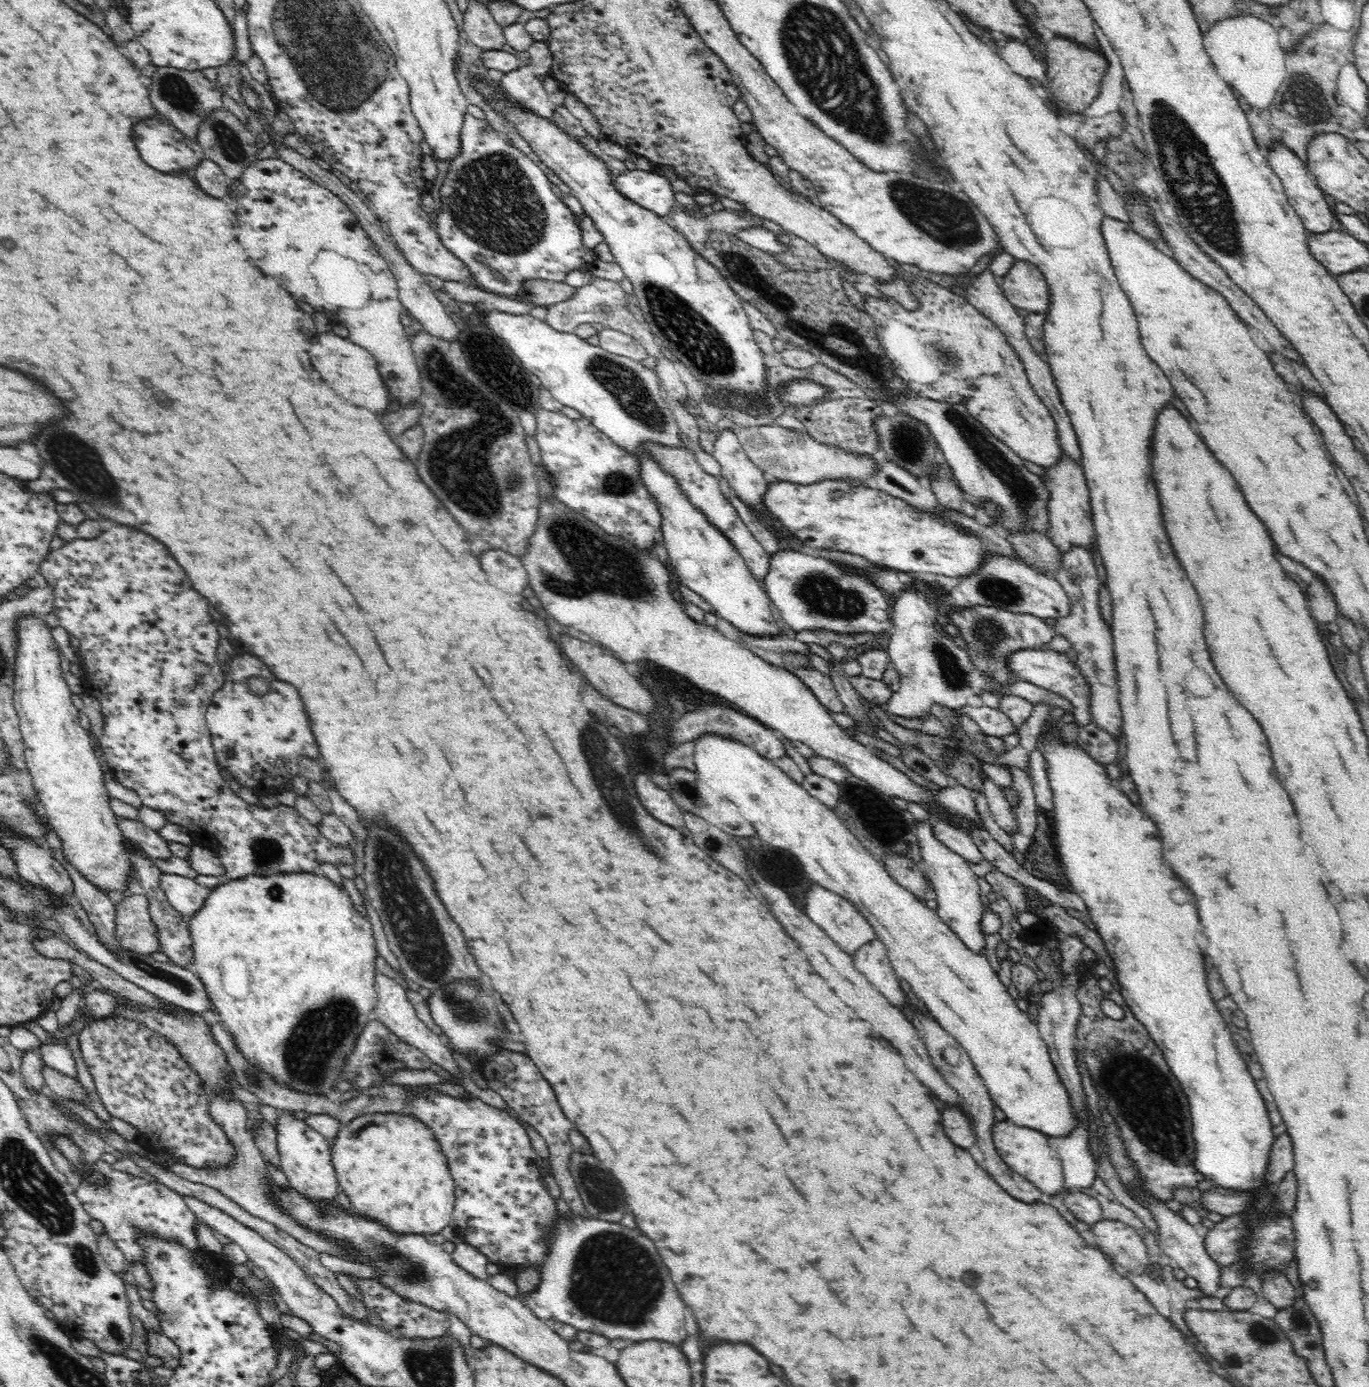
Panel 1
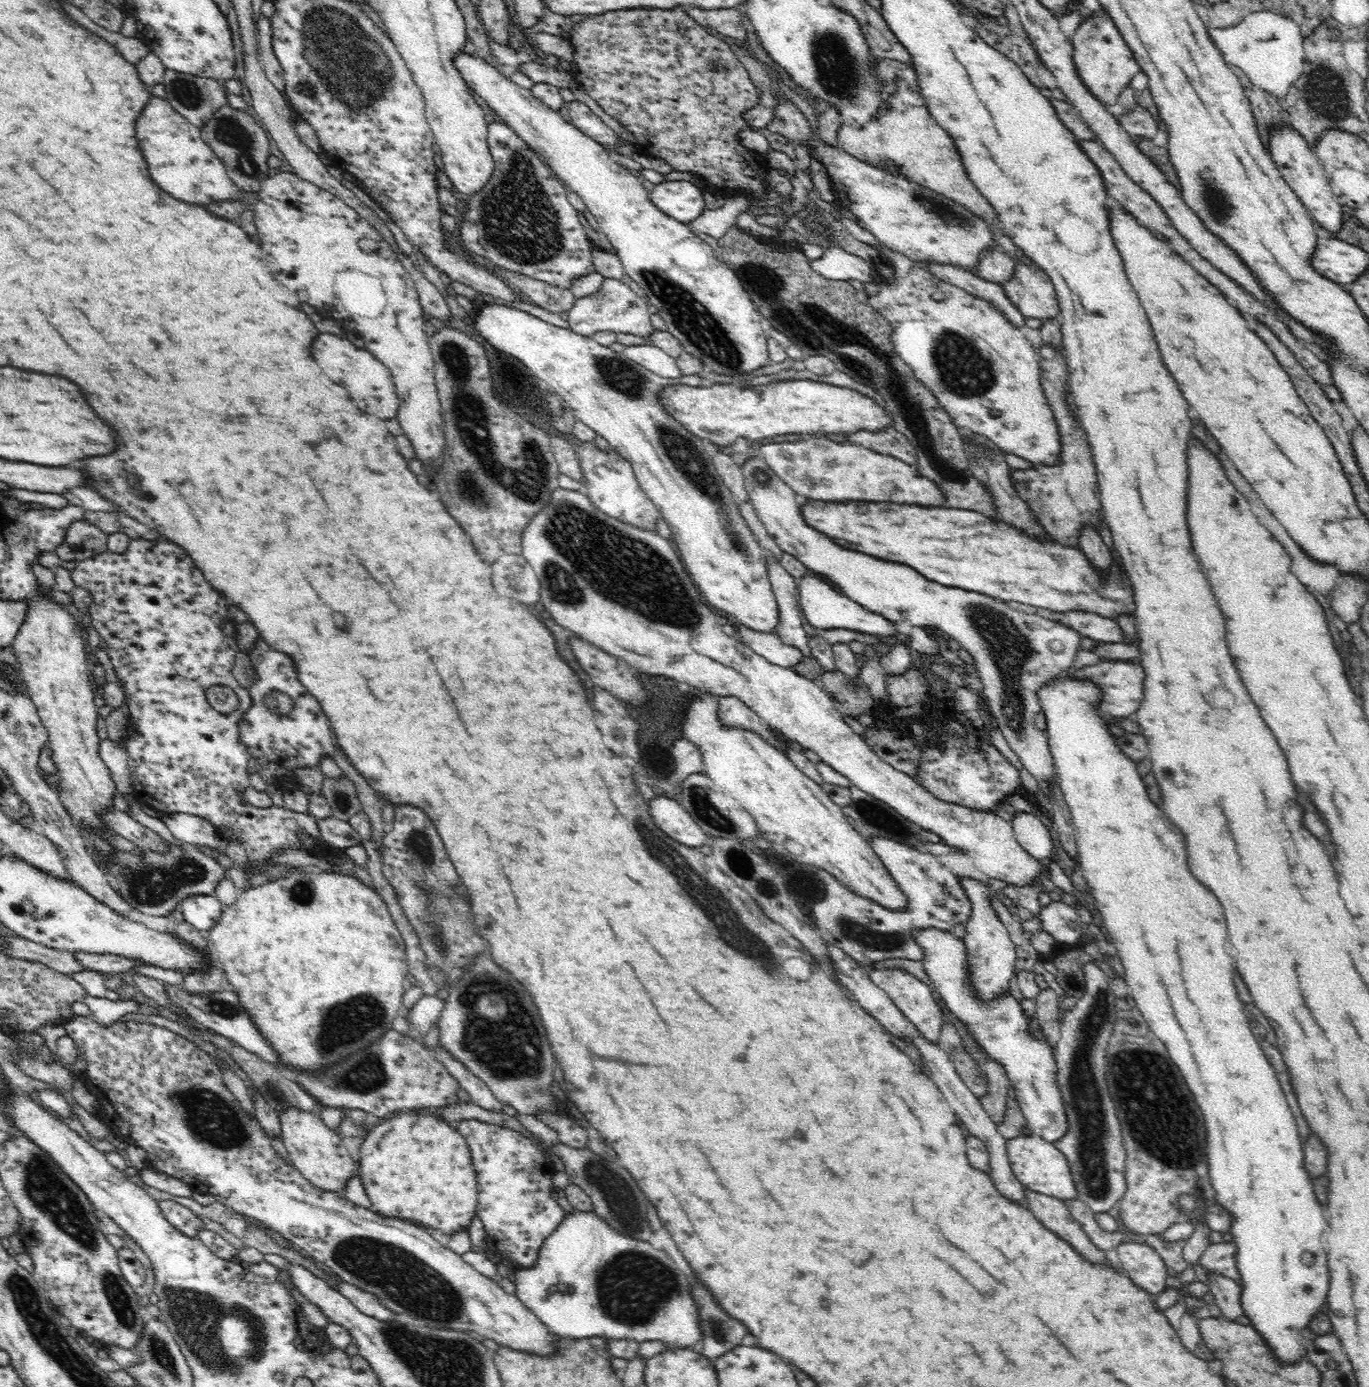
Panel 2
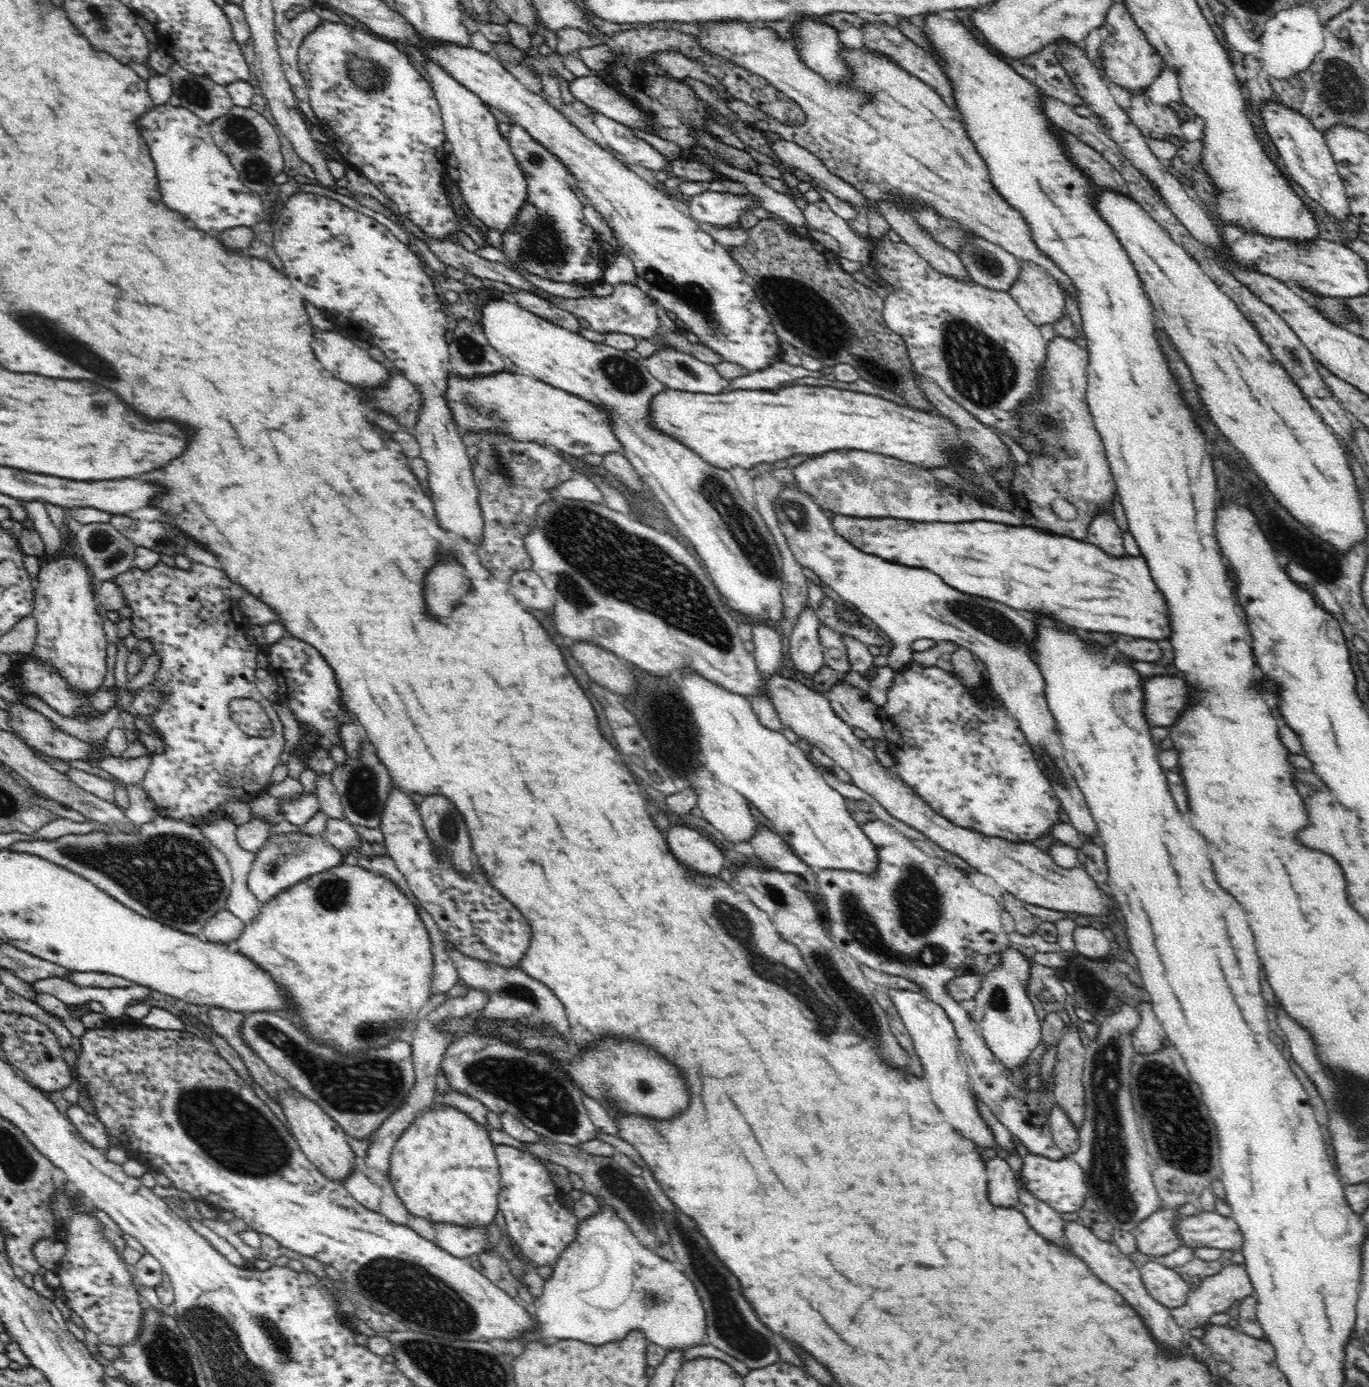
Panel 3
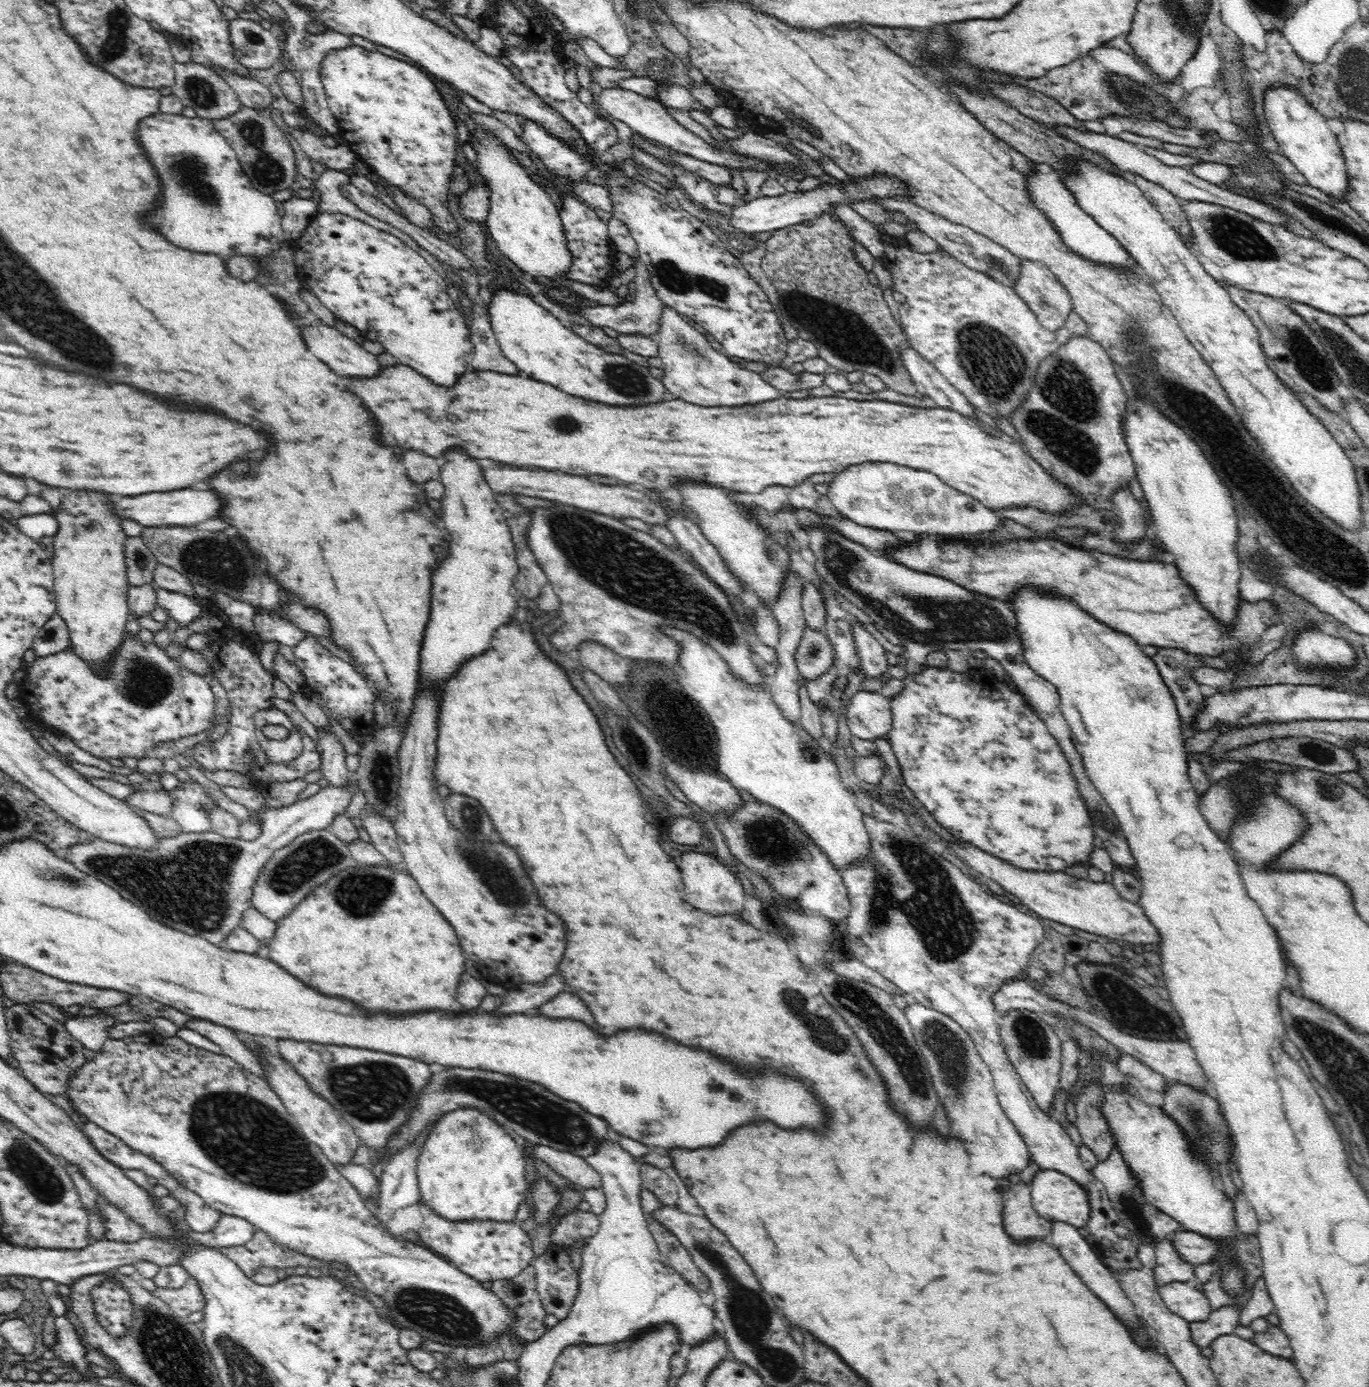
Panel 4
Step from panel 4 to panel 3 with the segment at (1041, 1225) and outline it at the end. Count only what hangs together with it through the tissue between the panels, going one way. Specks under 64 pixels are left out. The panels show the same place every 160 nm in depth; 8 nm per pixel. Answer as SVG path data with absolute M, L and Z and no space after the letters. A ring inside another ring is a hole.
M984 1155L989 1199L1002 1209L1016 1209L1019 1204L1018 1173L996 1155Z

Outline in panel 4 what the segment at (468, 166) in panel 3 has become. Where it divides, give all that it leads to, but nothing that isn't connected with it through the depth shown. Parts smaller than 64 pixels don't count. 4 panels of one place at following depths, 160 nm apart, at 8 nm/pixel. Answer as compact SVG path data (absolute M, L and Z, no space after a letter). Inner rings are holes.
M476 128L472 134L472 146L478 152L478 172L488 184L488 212L486 227L488 236L496 242L498 248L510 260L518 266L522 272L528 273L531 280L540 284L544 289L544 294L550 298L553 304L560 305L568 313L583 316L583 312L594 304L587 300L580 293L574 291L570 286L562 285L564 281L570 280L567 270L571 268L571 252L567 250L567 239L564 238L560 227L558 208L554 206L554 201L550 200L549 193L545 191L541 184L536 186L536 182L530 180L528 170L524 170L516 158L506 150L507 146L493 136L489 130Z

